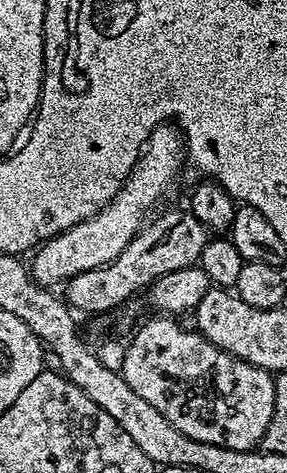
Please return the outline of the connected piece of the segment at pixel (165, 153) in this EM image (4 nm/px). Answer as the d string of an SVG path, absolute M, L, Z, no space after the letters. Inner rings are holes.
M173 123L157 125L143 145L122 190L95 217L84 219L67 233L58 233L37 246L34 262L28 265L34 280L39 285L54 287L57 281L65 283L84 271L112 263L112 259L116 259L116 255L120 255L120 251L124 251L124 247L128 247L128 243L143 228L146 212L173 187L182 169L185 153L186 143L181 129Z

